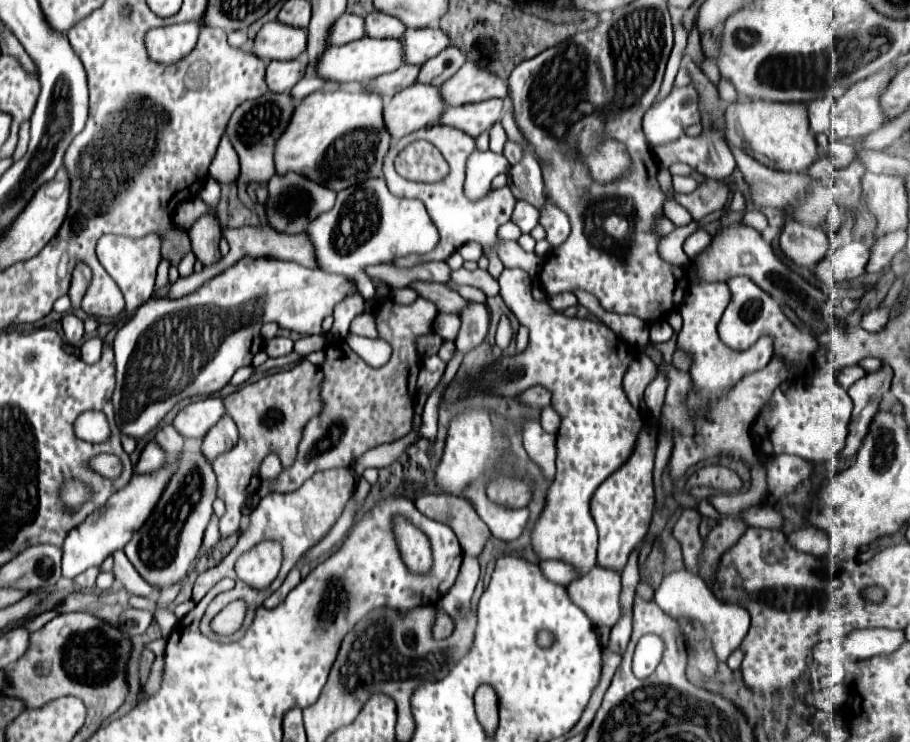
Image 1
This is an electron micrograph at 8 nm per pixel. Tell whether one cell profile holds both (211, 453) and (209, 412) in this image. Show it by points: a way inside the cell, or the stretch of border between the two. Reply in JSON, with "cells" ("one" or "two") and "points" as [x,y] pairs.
{"cells":"two","points":[[201,440],[227,414]]}

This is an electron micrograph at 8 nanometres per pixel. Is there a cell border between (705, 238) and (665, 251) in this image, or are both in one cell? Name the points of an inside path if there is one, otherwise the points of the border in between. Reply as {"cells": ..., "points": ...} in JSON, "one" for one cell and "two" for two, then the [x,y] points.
{"cells":"two","points":[[692,261],[686,255],[686,253],[684,253],[683,244],[686,242],[686,239],[690,235],[692,235],[692,233],[695,233],[699,229]]}

